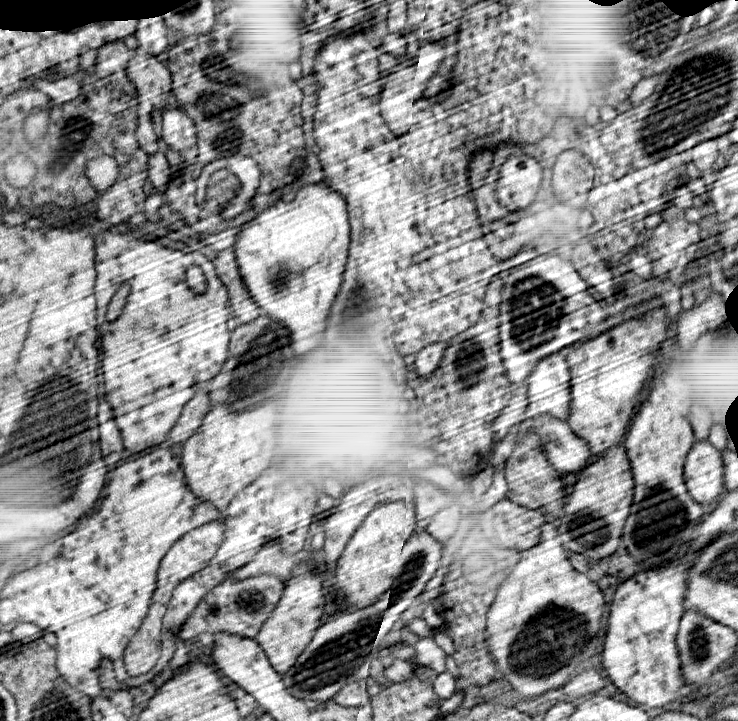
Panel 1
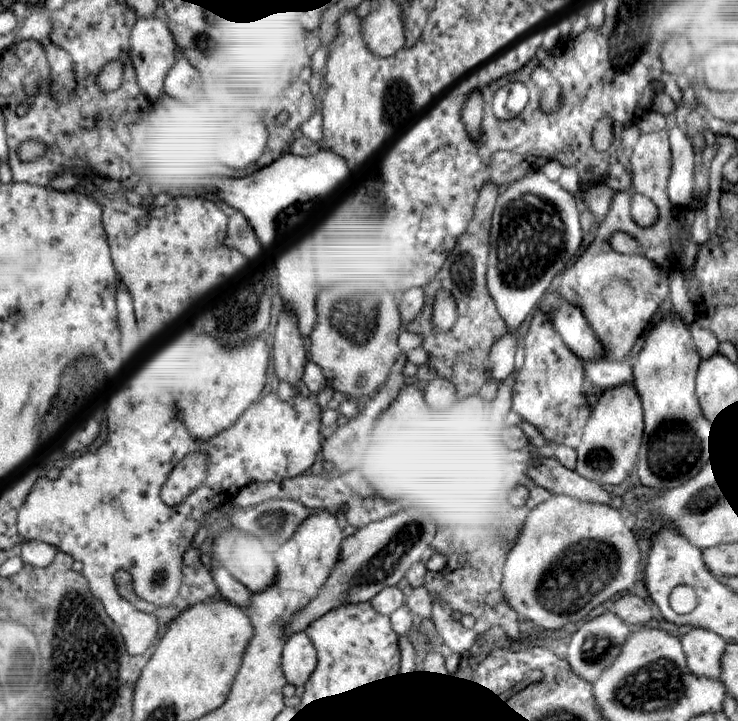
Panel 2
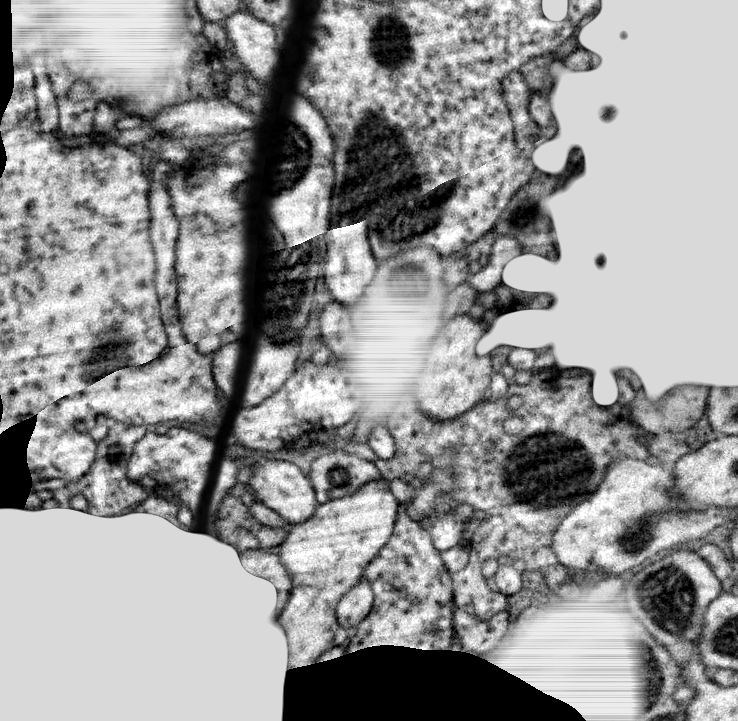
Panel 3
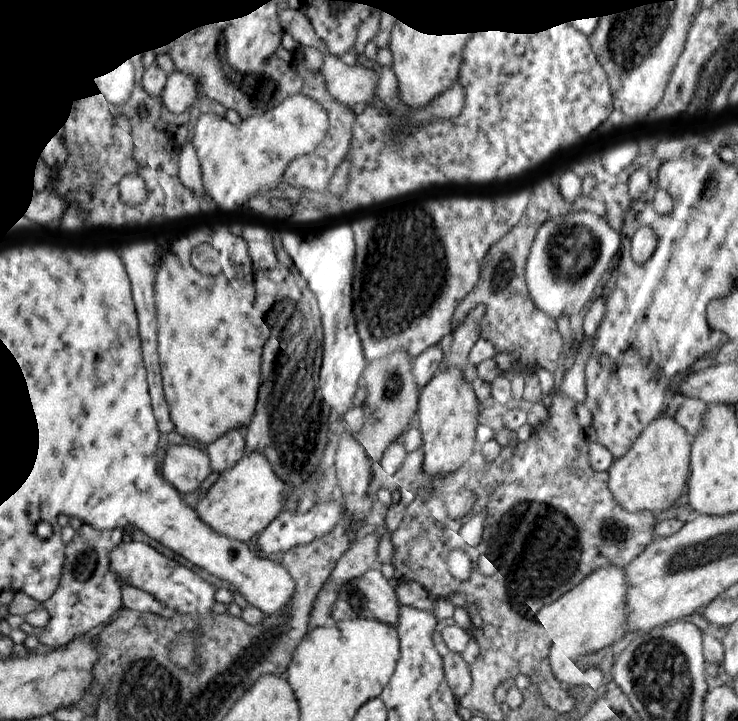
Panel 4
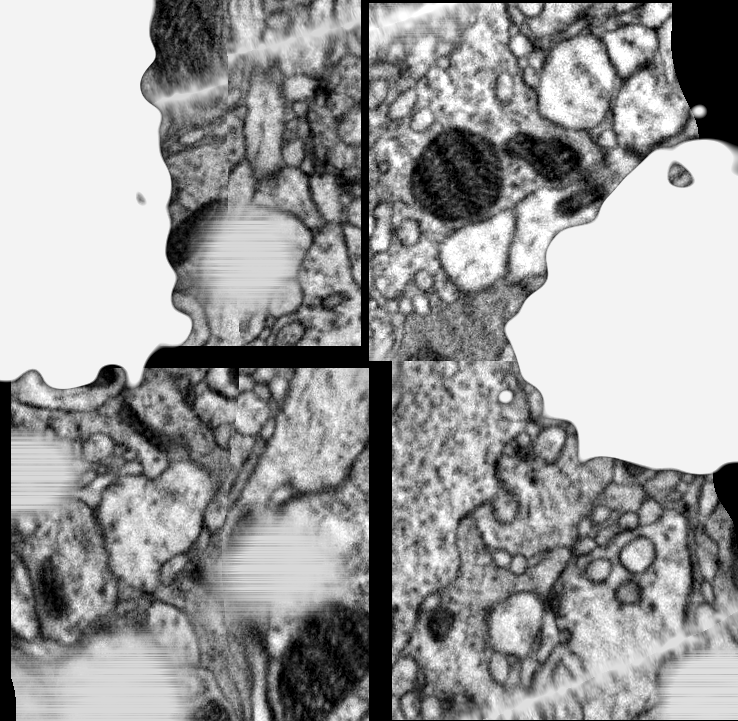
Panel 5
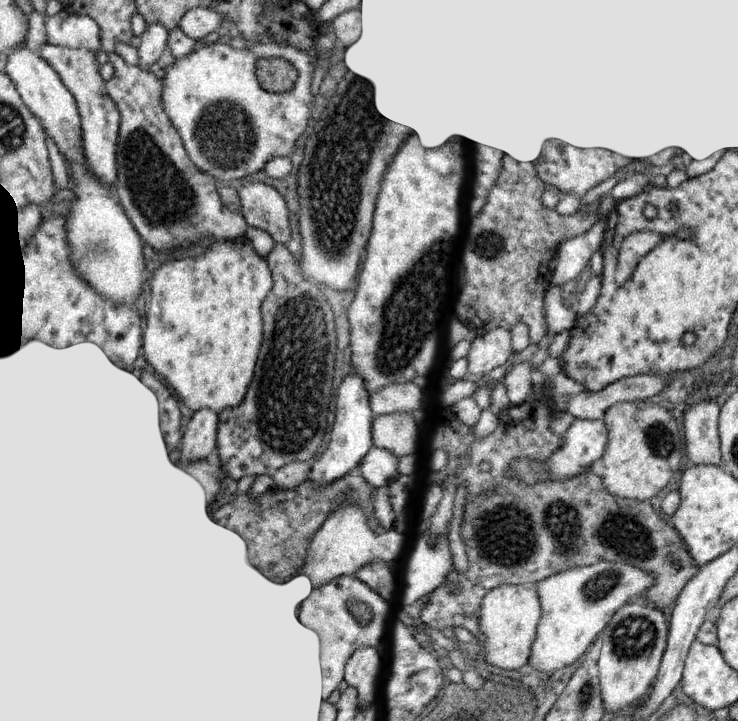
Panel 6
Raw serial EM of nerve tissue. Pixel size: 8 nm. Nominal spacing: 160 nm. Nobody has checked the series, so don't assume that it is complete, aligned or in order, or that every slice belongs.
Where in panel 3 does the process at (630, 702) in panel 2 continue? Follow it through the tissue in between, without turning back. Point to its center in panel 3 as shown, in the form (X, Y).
(736, 636)

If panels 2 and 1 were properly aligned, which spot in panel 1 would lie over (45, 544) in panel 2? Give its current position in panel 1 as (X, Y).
(28, 619)

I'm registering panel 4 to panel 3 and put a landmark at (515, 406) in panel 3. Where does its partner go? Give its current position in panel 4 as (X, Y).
(499, 481)

